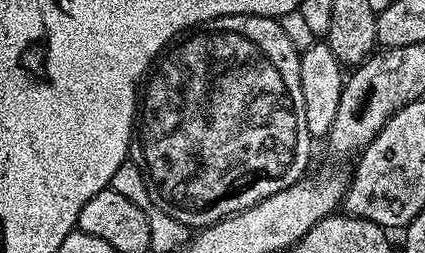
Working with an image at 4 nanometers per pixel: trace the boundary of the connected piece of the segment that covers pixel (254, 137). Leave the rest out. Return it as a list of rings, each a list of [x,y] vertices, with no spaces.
[[[222,16],[206,20],[204,24],[186,28],[159,51],[159,57],[147,69],[147,75],[137,97],[135,127],[129,149],[129,159],[141,170],[153,206],[169,214],[169,218],[177,218],[177,222],[187,225],[188,229],[198,230],[206,228],[209,224],[216,224],[227,216],[236,216],[241,210],[304,179],[308,171],[307,163],[311,160],[313,138],[305,126],[305,102],[301,99],[299,53],[300,49],[295,48],[293,42],[289,42],[289,37],[285,35],[282,23],[273,16]]]

